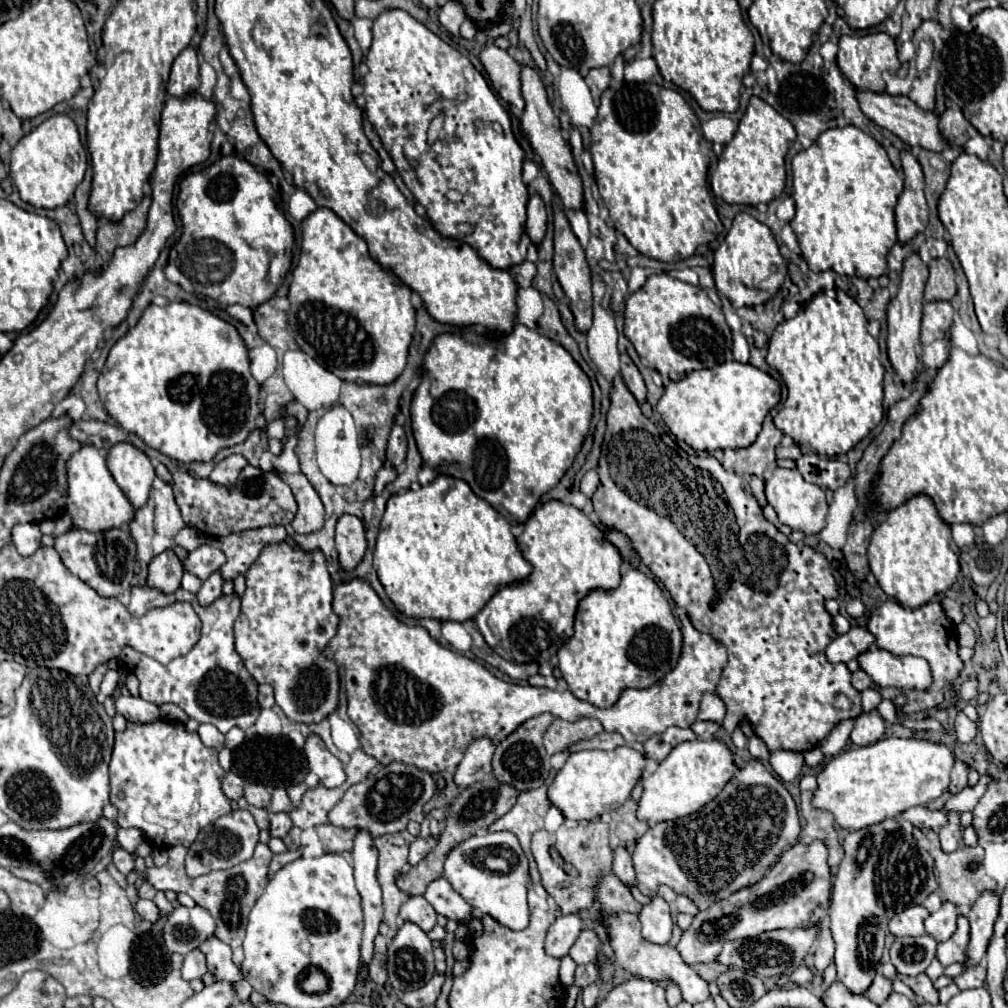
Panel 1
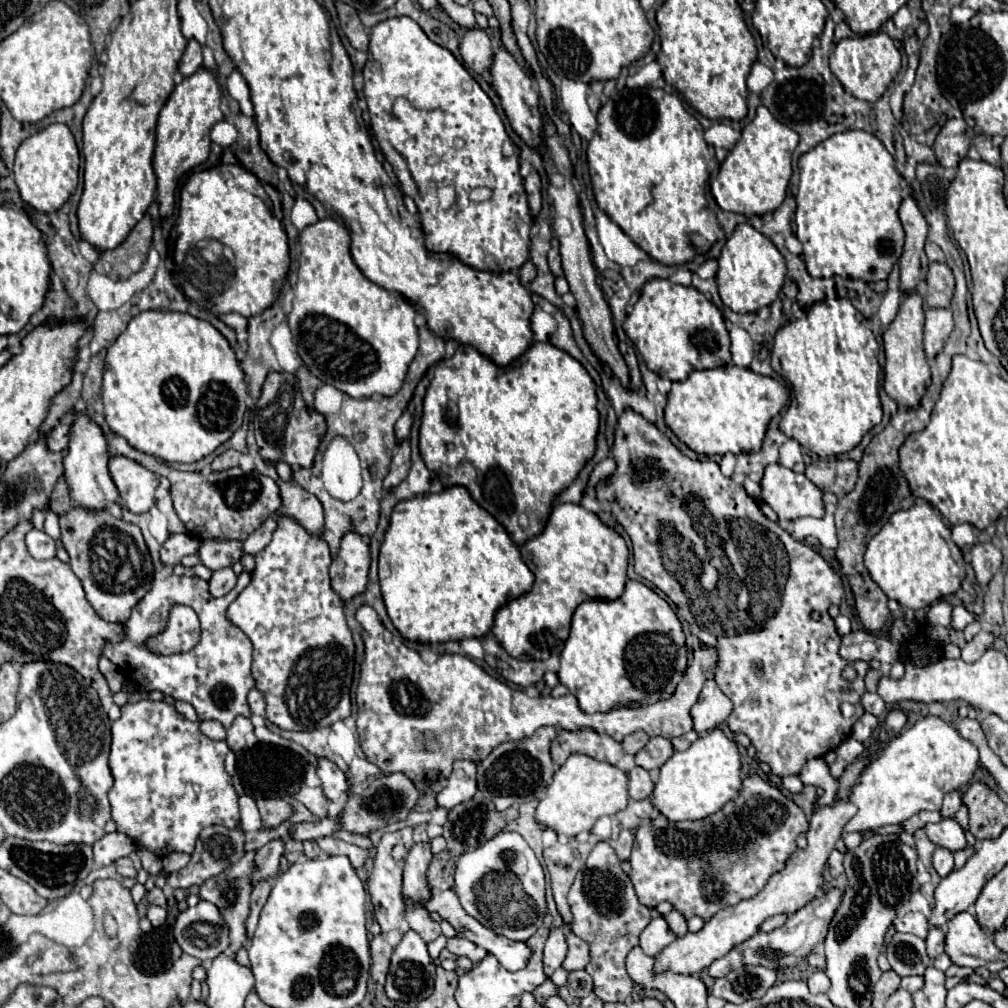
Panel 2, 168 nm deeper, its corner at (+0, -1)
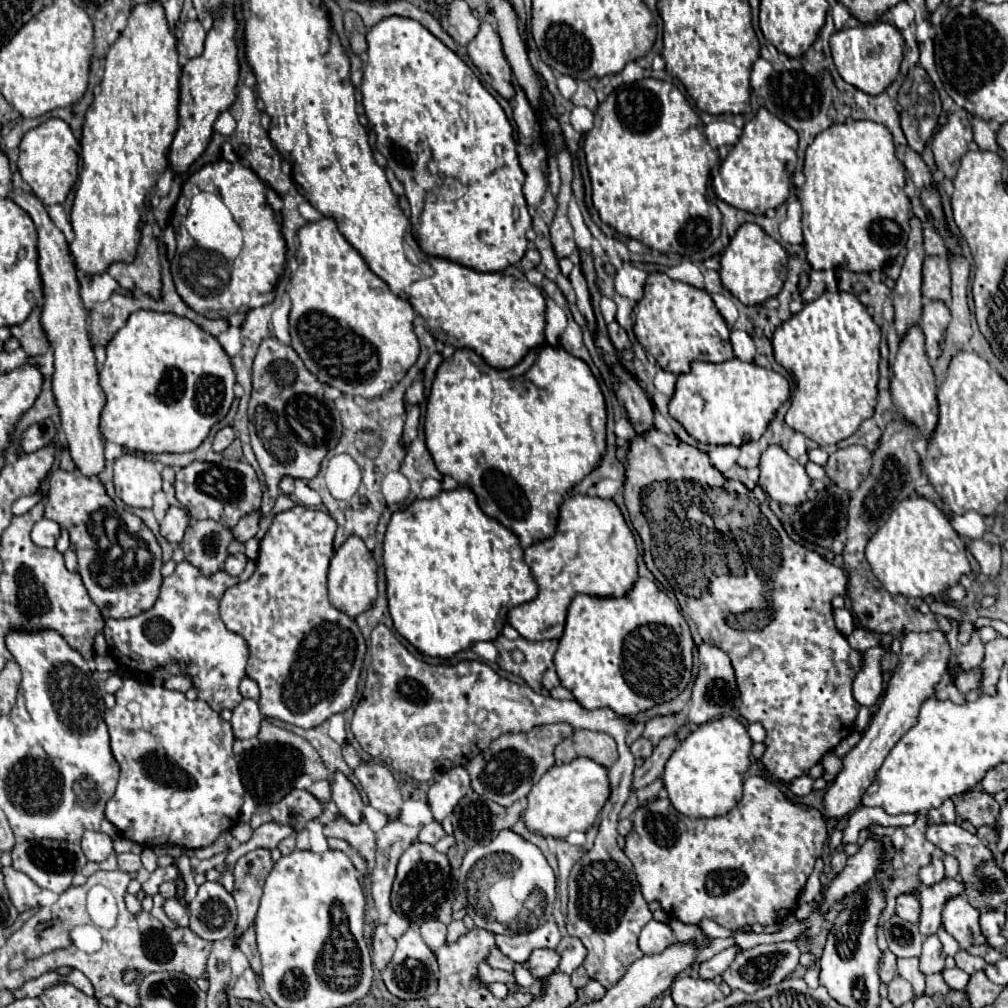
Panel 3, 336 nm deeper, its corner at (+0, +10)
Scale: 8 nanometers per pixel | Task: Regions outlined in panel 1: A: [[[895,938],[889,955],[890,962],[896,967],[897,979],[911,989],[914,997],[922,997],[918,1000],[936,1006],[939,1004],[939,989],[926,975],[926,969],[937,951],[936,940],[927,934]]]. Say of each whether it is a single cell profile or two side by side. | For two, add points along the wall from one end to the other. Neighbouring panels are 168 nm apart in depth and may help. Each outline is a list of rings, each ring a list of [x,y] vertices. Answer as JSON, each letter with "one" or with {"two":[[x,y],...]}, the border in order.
{"A":{"two":[[925,972],[920,972],[914,976],[898,974]]}}

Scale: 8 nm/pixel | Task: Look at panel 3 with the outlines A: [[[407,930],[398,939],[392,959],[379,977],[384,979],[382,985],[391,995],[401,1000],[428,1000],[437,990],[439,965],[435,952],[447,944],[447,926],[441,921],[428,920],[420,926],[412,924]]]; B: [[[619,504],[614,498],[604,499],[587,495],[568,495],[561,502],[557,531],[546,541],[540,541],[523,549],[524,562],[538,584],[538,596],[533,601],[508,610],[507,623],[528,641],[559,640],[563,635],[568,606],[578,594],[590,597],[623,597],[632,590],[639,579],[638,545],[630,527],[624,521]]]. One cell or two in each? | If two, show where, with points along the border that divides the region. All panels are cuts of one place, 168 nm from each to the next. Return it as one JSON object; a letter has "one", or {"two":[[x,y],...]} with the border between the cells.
{"A":{"two":[[419,926],[421,938],[434,952]]},"B":"one"}

